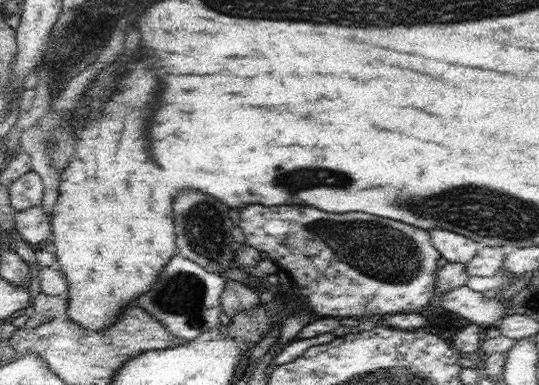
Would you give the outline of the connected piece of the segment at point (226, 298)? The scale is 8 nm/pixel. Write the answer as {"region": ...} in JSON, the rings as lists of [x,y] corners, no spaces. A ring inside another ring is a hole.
{"region":[[[228,278],[225,281],[220,301],[221,309],[233,320],[239,311],[251,310],[260,302],[260,298],[258,298],[258,292],[250,285]]]}

